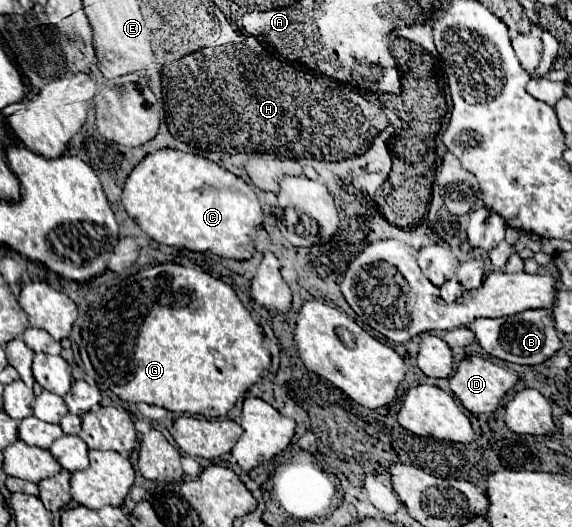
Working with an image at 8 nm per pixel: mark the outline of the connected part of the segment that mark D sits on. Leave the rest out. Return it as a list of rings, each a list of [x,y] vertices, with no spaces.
[[[465,357],[457,371],[449,377],[451,383],[451,391],[459,397],[459,401],[463,403],[465,409],[469,409],[471,413],[493,413],[499,407],[501,397],[515,387],[517,383],[517,375],[513,371],[507,371],[503,367],[499,367],[493,361],[487,361],[483,357]]]

